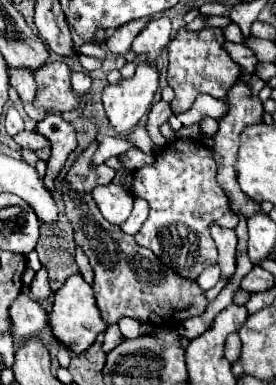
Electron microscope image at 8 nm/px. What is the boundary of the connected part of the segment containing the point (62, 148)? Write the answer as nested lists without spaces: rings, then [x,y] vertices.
[[[46,114],[44,120],[40,120],[34,128],[38,134],[44,134],[52,142],[52,154],[50,154],[50,166],[44,178],[44,184],[48,190],[52,190],[52,180],[56,178],[58,170],[64,166],[68,154],[76,148],[76,128],[64,120],[60,114]]]

